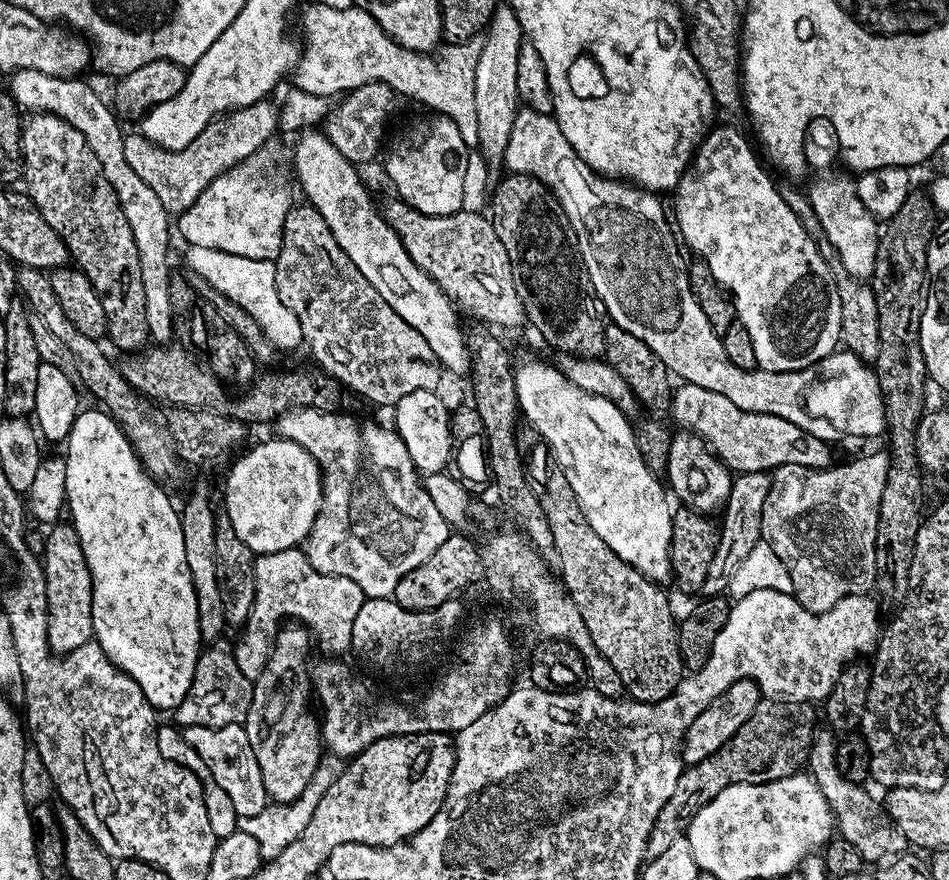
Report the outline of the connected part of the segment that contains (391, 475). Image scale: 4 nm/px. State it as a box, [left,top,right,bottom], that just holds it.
[274,408,450,598]

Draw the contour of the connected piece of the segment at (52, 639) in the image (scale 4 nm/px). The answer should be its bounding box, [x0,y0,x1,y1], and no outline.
[42,522,92,654]

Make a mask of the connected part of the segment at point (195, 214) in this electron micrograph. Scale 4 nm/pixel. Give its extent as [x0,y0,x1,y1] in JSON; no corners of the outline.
[179,154,290,261]

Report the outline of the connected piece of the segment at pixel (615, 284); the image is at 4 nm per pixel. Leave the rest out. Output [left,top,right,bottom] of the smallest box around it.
[502,106,885,442]

